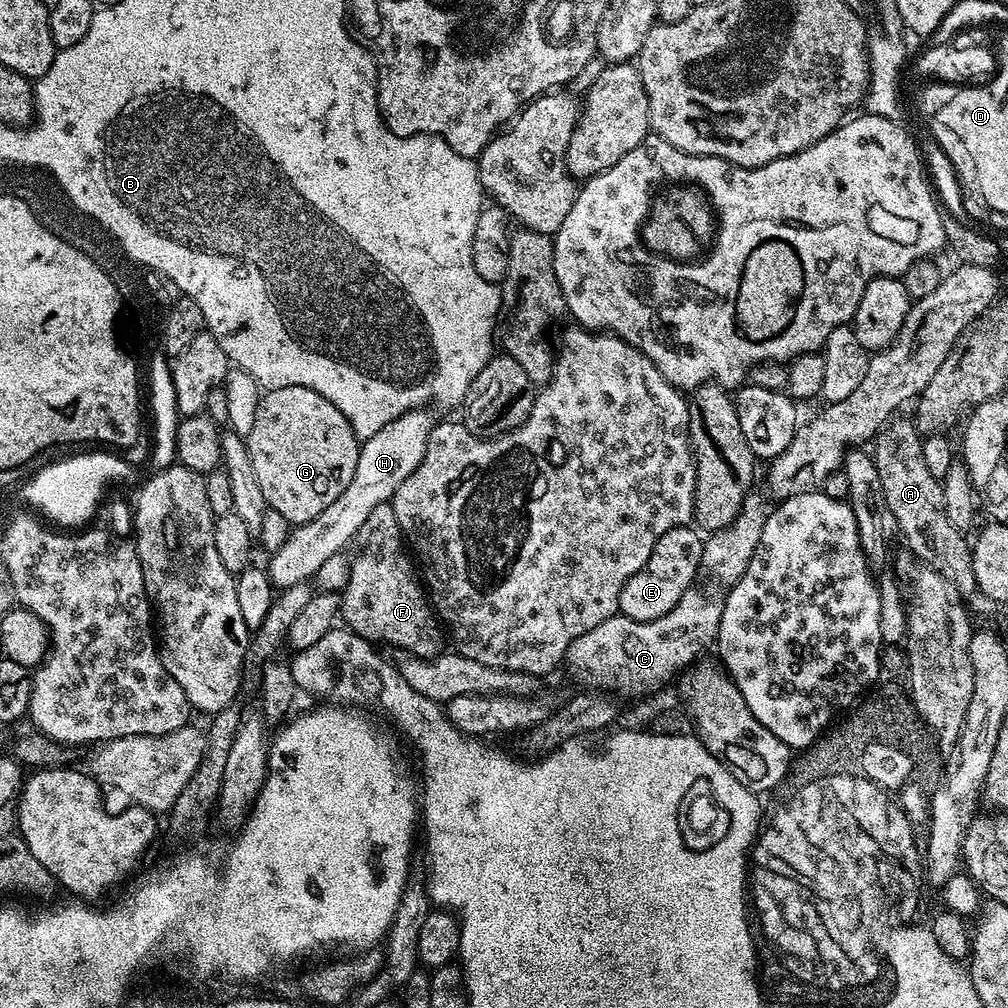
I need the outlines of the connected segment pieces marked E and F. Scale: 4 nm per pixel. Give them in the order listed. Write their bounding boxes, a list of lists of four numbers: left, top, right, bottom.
[[619,525,703,621],[340,503,441,656]]

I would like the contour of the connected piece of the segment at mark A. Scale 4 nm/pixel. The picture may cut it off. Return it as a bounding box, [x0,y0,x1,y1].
[881,427,977,600]

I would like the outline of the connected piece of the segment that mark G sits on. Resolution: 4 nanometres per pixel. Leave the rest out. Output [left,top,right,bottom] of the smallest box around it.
[246,386,361,526]

